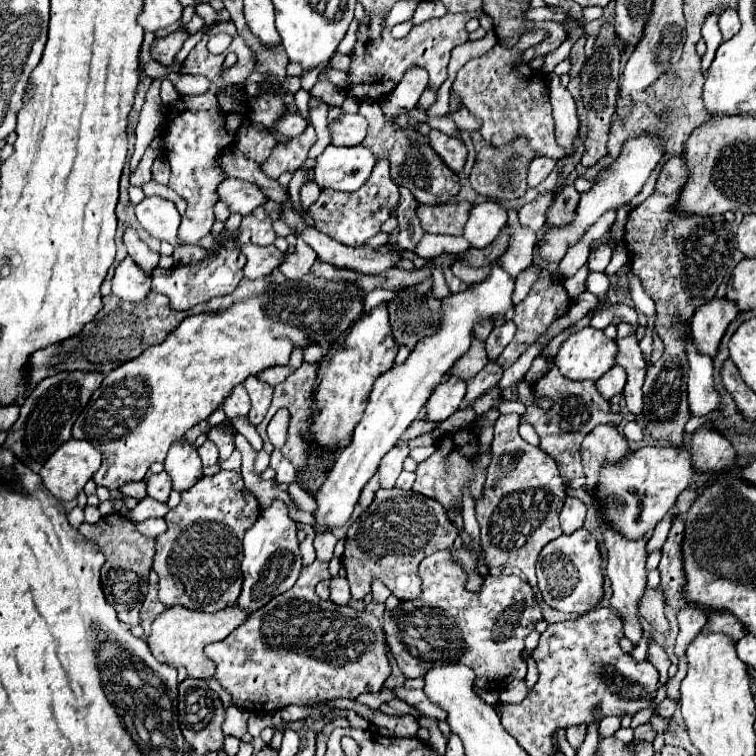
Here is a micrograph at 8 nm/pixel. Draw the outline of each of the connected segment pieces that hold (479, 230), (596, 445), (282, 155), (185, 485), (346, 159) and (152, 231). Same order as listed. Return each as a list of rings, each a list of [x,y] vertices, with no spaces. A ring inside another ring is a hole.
[[[496,200],[480,202],[470,210],[468,222],[464,226],[464,238],[474,248],[484,248],[498,236],[506,220],[506,210]]]
[[[614,424],[596,426],[582,442],[582,466],[588,480],[588,492],[592,494],[592,484],[596,484],[596,472],[600,472],[600,460],[616,460],[628,452],[626,438],[618,432]]]
[[[308,124],[308,128],[302,134],[298,134],[296,138],[288,138],[288,144],[278,142],[274,146],[270,158],[260,164],[262,172],[272,180],[276,180],[284,172],[292,174],[304,164],[304,160],[308,158],[308,150],[314,142],[316,142],[316,134],[314,128]]]
[[[184,436],[170,446],[164,468],[172,476],[172,484],[178,492],[192,488],[192,484],[196,484],[196,480],[204,476],[198,448]]]
[[[326,146],[316,158],[314,180],[320,188],[356,192],[370,176],[376,158],[364,146]]]
[[[144,198],[138,206],[136,206],[136,218],[140,222],[140,226],[144,230],[148,230],[150,236],[158,238],[158,240],[166,240],[172,246],[176,247],[178,242],[178,226],[180,226],[180,212],[176,210],[174,202],[162,200],[162,198]],[[164,212],[172,212],[172,214],[164,214]]]

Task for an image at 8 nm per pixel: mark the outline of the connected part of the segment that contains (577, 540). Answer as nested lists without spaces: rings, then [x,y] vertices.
[[[568,496],[560,512],[560,526],[564,534],[542,548],[536,564],[538,588],[542,592],[544,602],[562,612],[586,612],[594,608],[604,594],[602,592],[604,578],[600,572],[600,564],[602,564],[600,550],[598,550],[596,538],[582,528],[584,518],[586,518],[584,502]]]

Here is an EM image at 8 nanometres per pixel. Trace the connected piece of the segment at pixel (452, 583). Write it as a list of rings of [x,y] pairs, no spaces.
[[[448,550],[430,554],[420,562],[422,576],[422,596],[418,600],[402,602],[396,610],[384,614],[384,634],[392,656],[396,658],[400,670],[406,678],[424,676],[430,668],[446,664],[466,664],[476,672],[476,686],[484,690],[502,690],[512,680],[524,680],[526,662],[522,658],[524,638],[542,620],[542,608],[538,606],[534,592],[528,582],[514,574],[486,576],[478,592],[468,592],[464,588],[466,574],[460,564],[456,564]]]

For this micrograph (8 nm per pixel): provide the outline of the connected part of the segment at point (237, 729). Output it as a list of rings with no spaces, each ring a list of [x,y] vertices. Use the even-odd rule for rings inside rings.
[[[230,706],[226,708],[226,720],[224,720],[224,734],[232,734],[236,738],[240,738],[240,734],[248,732],[248,712]]]

